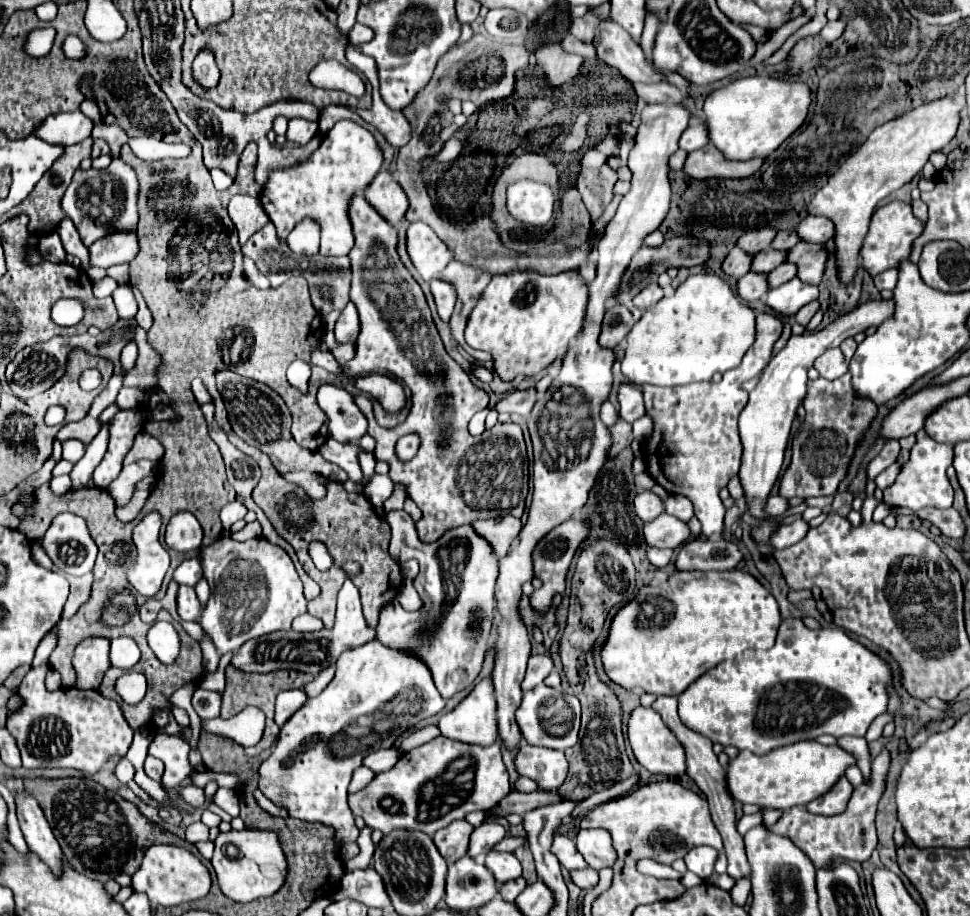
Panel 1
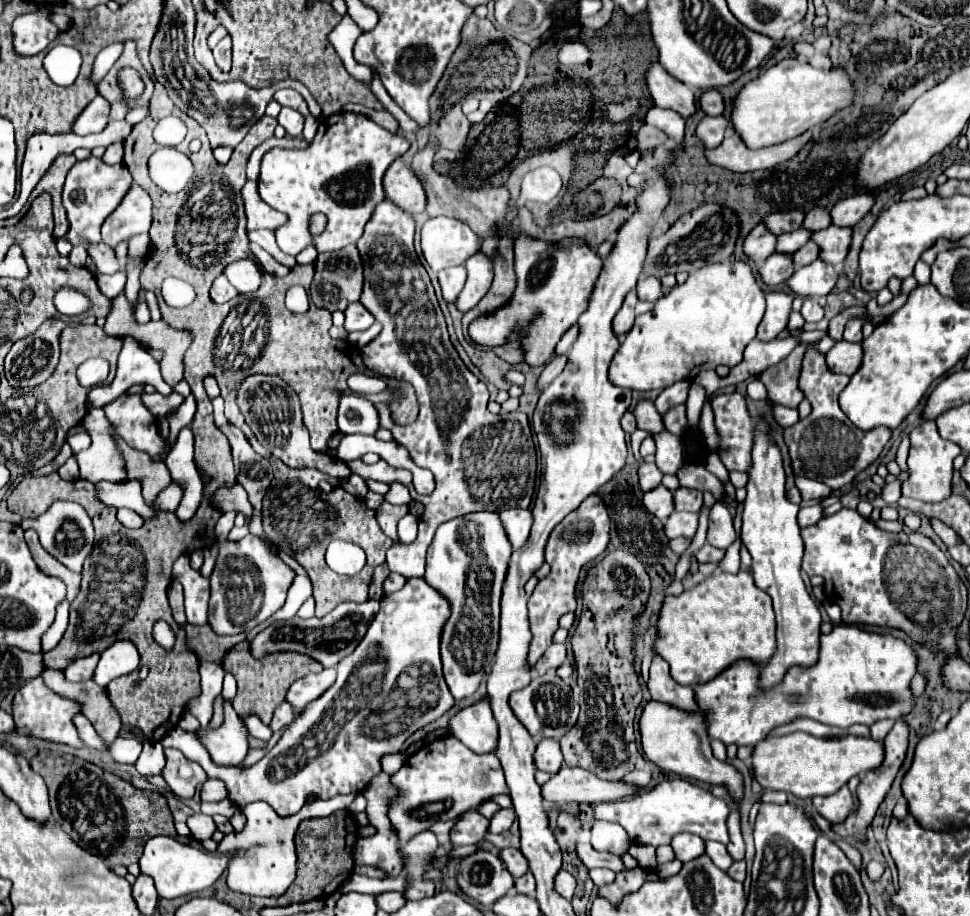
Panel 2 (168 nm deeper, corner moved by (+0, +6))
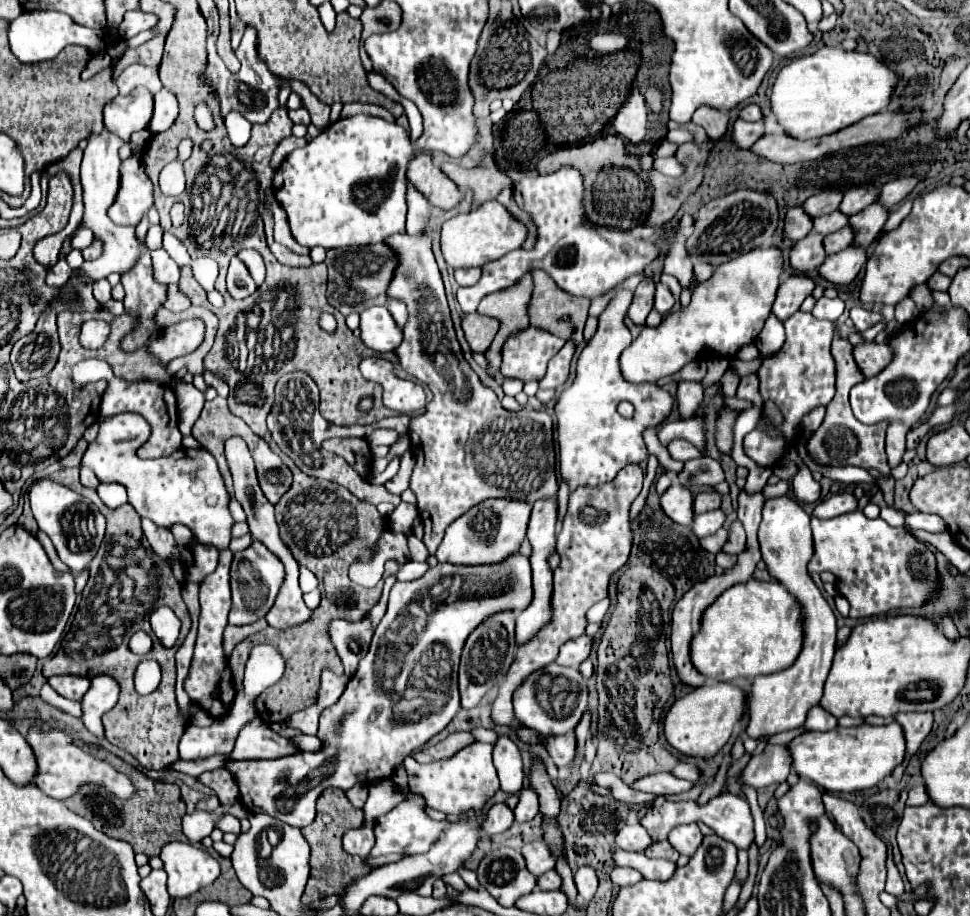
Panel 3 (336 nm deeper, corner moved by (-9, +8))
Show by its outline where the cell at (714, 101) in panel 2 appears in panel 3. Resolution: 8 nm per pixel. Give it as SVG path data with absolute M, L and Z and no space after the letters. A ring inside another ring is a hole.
M747 105L747 107L743 107L739 111L739 117L743 121L761 121L763 119L763 113L761 113L761 109L757 105Z

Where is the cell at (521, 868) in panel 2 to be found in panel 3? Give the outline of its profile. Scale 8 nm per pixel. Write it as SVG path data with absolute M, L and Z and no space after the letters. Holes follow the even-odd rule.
M529 843L523 847L523 857L527 861L527 869L533 875L543 875L545 871L555 869L555 855L549 851L545 843Z

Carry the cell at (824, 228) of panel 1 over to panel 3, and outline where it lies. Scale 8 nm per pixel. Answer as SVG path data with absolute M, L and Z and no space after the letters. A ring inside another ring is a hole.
M899 177L887 185L883 185L881 189L881 197L879 197L879 203L883 207L893 207L897 203L901 203L913 189L915 185L919 183L921 179L919 177Z

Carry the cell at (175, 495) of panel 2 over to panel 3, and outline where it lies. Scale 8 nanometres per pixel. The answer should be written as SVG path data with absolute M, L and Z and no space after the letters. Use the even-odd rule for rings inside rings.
M121 413L111 419L105 419L99 423L99 435L93 443L89 443L81 465L89 467L101 483L125 485L127 495L129 495L129 503L135 507L135 511L141 517L147 517L165 529L169 529L171 525L187 525L199 543L213 545L217 549L227 549L233 539L231 537L233 517L229 511L229 493L225 489L223 475L217 467L215 457L205 447L201 447L201 449L183 449L181 447L179 451L173 451L169 457L143 461L137 457L137 449L149 439L149 435L151 435L151 427L139 413Z

